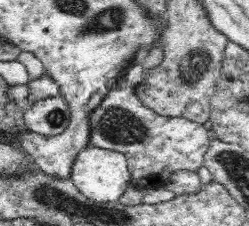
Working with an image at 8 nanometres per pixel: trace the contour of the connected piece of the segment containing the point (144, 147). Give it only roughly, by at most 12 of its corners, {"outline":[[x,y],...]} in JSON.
{"outline":[[123,82],[89,113],[91,145],[123,153],[132,184],[196,172],[204,124],[162,117]]}

